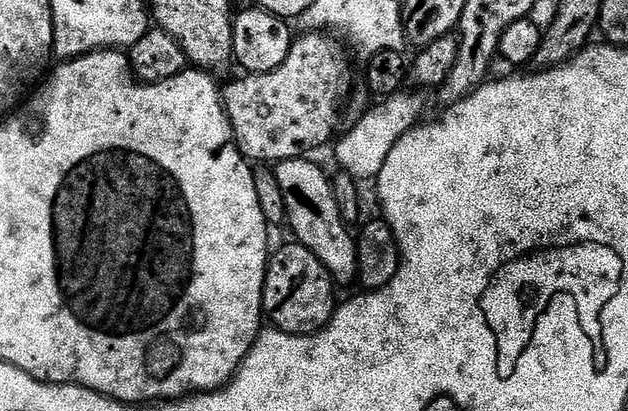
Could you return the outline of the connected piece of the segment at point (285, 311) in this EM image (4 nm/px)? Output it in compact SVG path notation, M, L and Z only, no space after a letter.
M289 242L271 255L266 265L262 306L269 323L293 336L312 336L322 331L334 316L336 281L330 271L300 243Z

